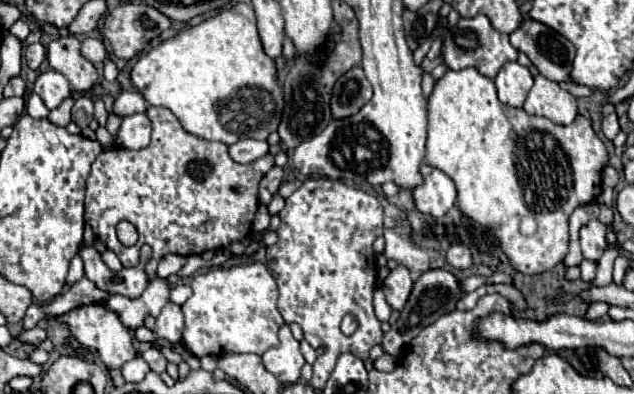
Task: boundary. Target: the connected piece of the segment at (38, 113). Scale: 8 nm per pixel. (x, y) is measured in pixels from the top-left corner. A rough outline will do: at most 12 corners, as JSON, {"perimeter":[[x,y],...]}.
{"perimeter":[[36,93],[26,101],[26,113],[44,119],[50,111]]}

